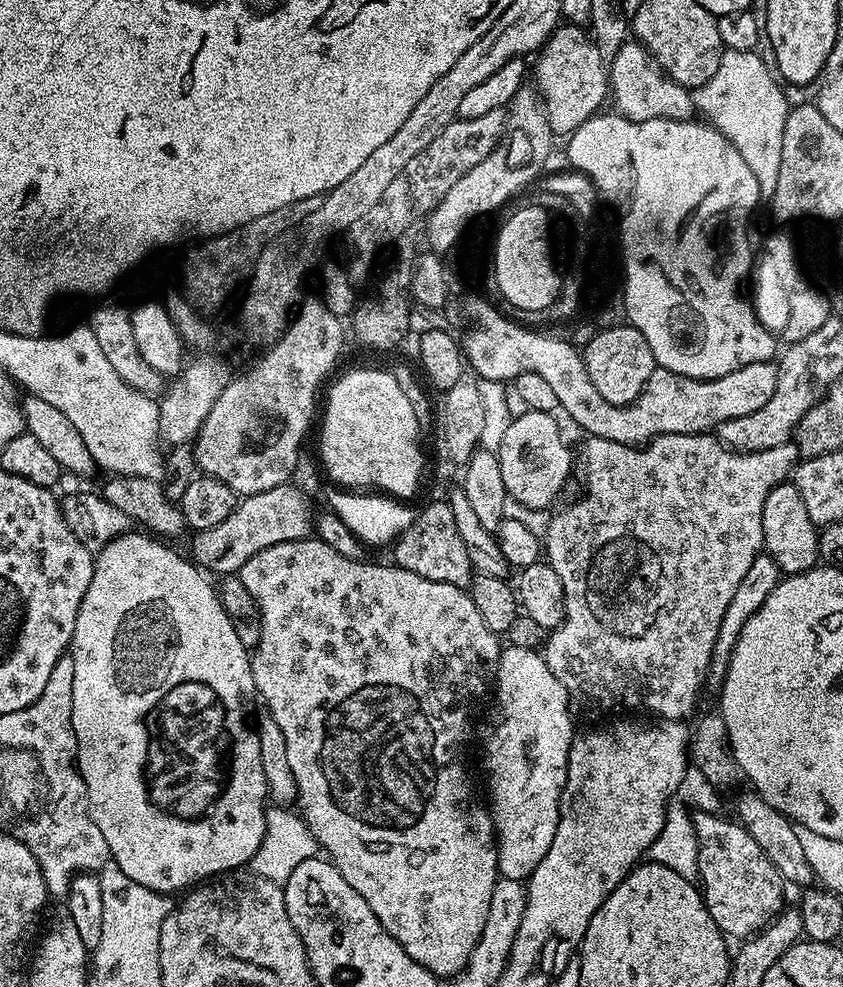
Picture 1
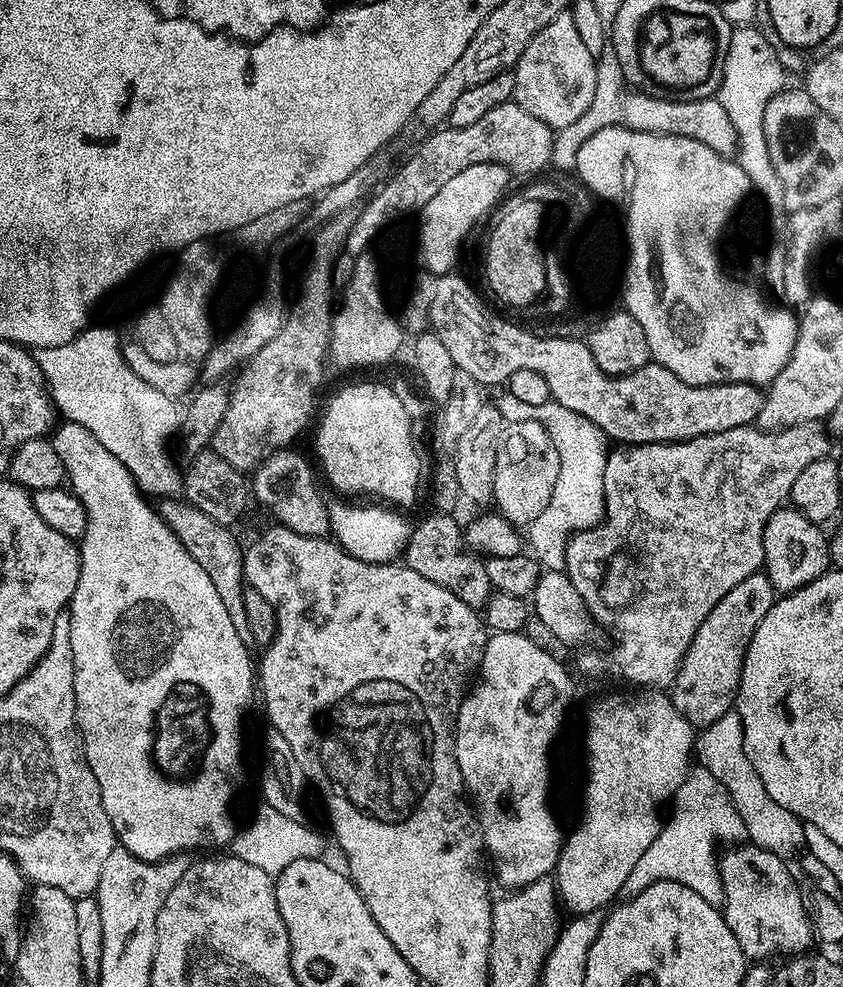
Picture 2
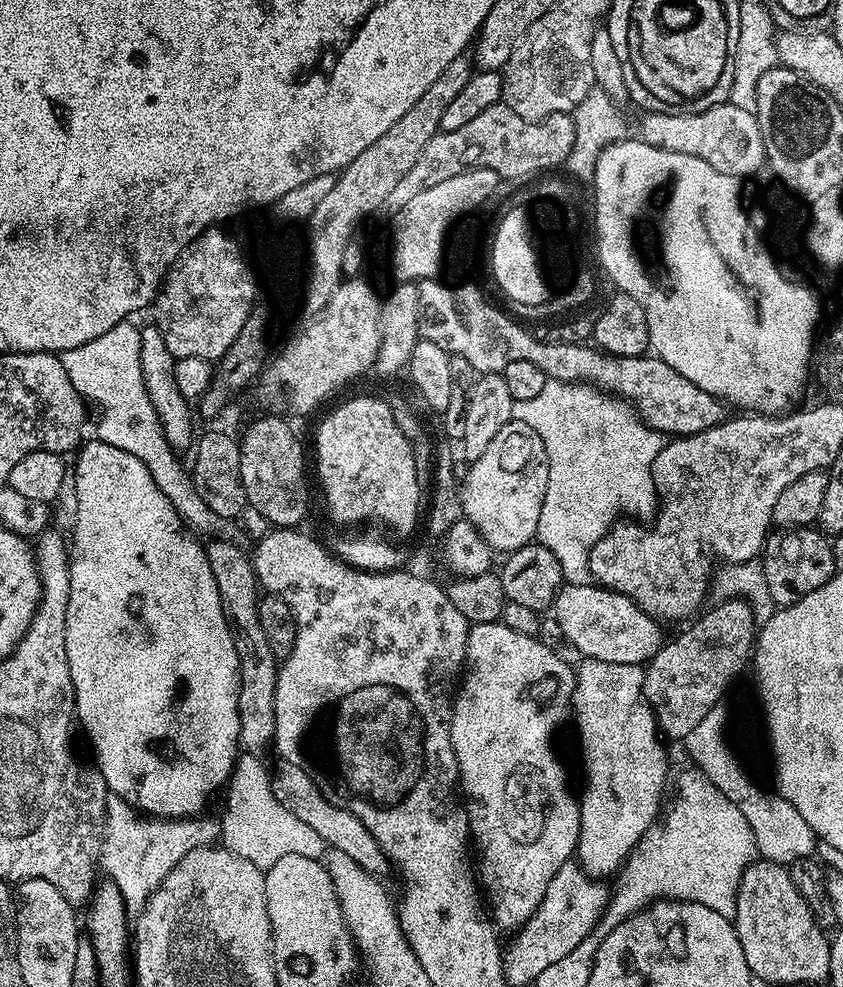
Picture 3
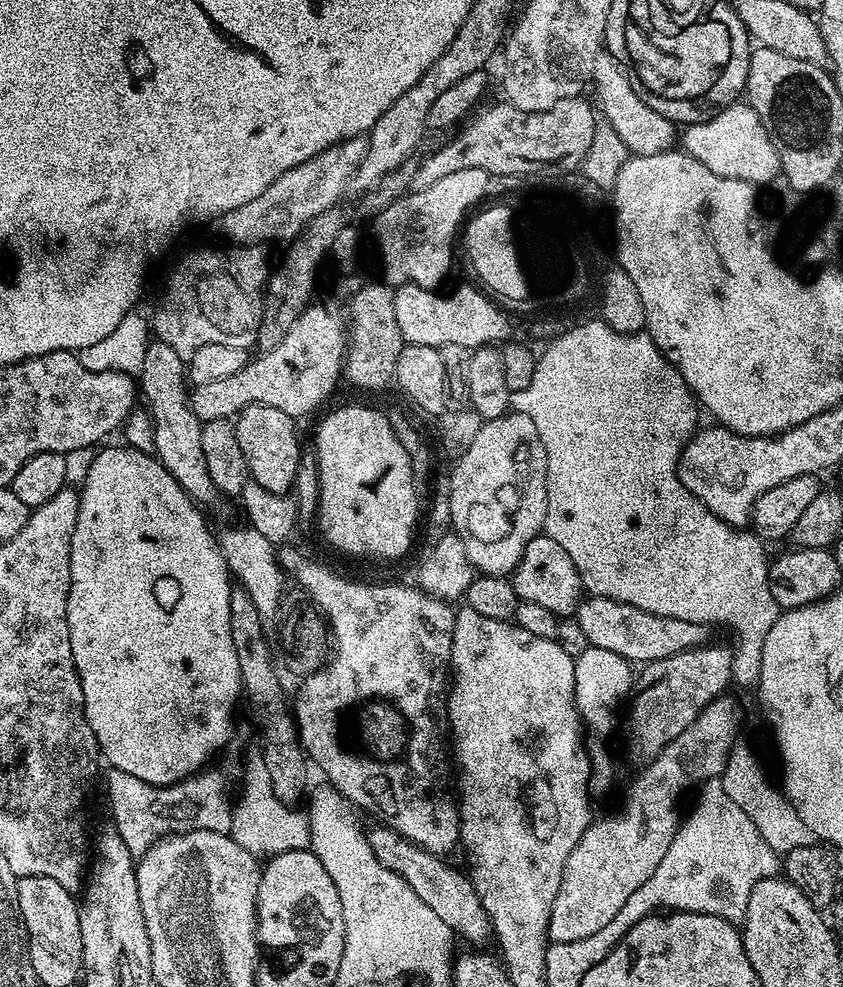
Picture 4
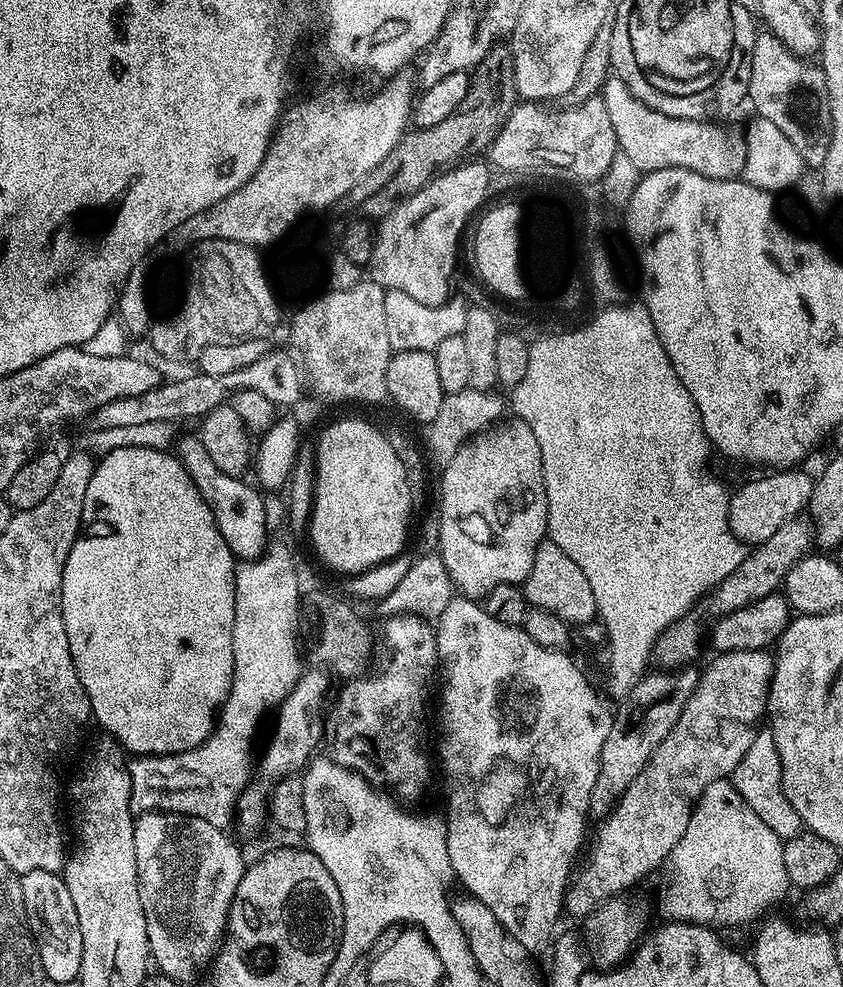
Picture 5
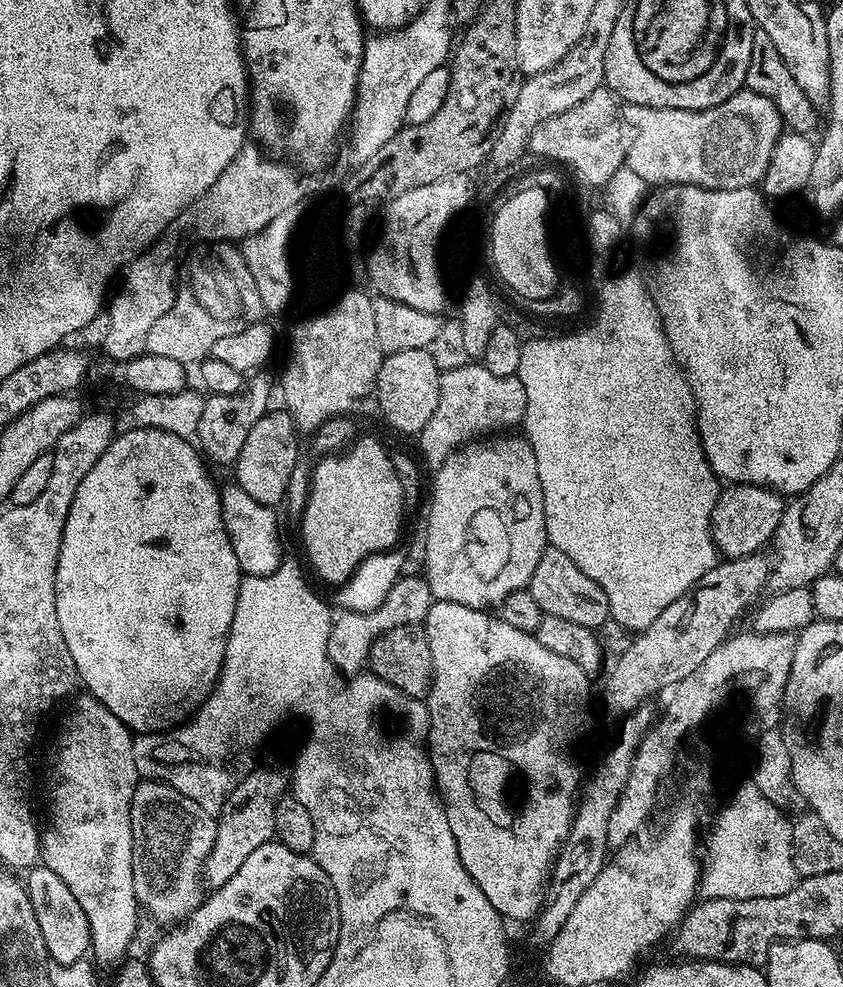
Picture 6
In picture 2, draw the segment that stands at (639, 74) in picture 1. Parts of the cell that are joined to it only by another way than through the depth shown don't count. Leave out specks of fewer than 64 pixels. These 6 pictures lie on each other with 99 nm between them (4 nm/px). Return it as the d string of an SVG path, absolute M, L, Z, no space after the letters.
M639 90L627 93L623 102L623 125L635 132L658 133L662 136L694 138L710 146L718 154L731 157L740 141L734 122L716 98L707 100L670 100L668 97L651 96Z

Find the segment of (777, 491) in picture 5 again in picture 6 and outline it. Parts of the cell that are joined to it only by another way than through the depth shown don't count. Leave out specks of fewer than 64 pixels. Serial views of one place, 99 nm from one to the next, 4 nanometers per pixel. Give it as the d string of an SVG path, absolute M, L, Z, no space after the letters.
M732 484L721 491L716 499L716 505L712 511L712 540L716 543L716 551L721 557L737 560L743 556L754 556L761 551L760 548L771 541L772 536L778 530L778 522L782 522L782 514L786 507L786 500L781 493L773 492L758 484Z

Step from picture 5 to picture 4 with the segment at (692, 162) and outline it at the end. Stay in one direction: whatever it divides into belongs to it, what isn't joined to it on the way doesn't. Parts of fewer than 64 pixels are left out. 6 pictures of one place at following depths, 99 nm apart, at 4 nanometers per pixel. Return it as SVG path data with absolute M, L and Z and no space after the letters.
M606 50L600 51L598 58L594 58L594 70L590 84L593 89L596 87L597 101L595 100L595 103L598 105L598 112L603 123L609 124L614 130L614 134L618 134L618 138L622 138L622 142L626 142L629 153L649 156L667 152L677 143L677 125L662 114L650 110L650 106L646 106L646 102L642 102L642 98L638 98L638 94L634 94L623 68Z

